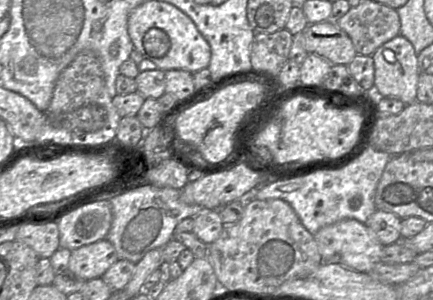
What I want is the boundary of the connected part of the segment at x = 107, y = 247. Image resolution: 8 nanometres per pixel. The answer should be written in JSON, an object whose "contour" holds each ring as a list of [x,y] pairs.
{"contour":[[[102,239],[72,250],[68,270],[84,280],[101,278],[117,260],[119,258],[112,243]]]}

